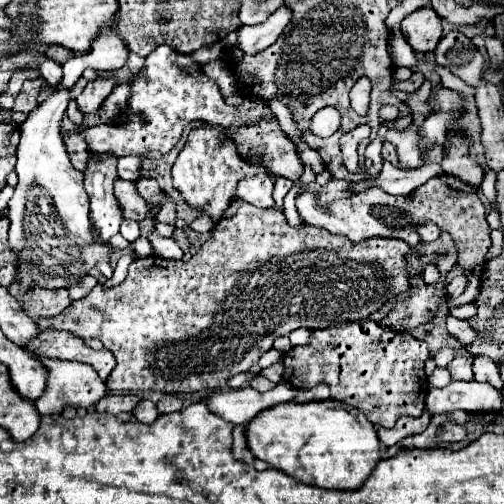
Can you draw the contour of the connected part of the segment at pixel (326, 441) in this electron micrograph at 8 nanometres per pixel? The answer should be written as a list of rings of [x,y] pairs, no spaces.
[[[334,399],[274,405],[246,423],[244,435],[254,457],[274,469],[284,469],[302,483],[324,489],[358,489],[380,461],[376,427],[364,413]]]

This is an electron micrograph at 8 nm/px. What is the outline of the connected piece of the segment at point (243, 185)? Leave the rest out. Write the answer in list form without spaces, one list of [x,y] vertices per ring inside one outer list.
[[[254,175],[254,177],[244,177],[240,181],[240,185],[236,187],[236,197],[256,207],[274,207],[272,191],[274,191],[274,181],[270,175]]]

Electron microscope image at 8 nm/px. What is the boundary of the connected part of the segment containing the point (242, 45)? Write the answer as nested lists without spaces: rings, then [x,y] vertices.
[[[282,5],[264,23],[254,25],[254,27],[240,27],[238,43],[236,43],[238,49],[250,55],[264,51],[280,37],[280,33],[290,23],[290,19],[292,19],[292,11],[286,5]]]

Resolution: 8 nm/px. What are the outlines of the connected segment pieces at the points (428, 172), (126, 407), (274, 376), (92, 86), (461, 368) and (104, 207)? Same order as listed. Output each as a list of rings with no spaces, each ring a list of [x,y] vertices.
[[[384,161],[384,169],[374,179],[352,181],[350,187],[354,193],[360,193],[368,187],[378,187],[390,195],[408,195],[436,175],[442,175],[442,167],[436,163],[428,163],[420,169],[398,169],[394,165],[388,165],[388,161]]]
[[[108,393],[100,403],[96,403],[98,413],[122,413],[122,411],[132,411],[134,405],[138,403],[136,395],[122,395],[122,393]]]
[[[277,362],[272,366],[261,370],[261,374],[275,384],[283,380],[284,366],[282,362]]]
[[[96,77],[94,81],[88,81],[88,85],[84,87],[84,91],[76,97],[76,103],[82,111],[90,113],[90,111],[96,111],[102,101],[112,93],[112,89],[118,85],[118,79],[114,77],[108,77],[108,79],[102,79],[102,77]]]
[[[458,351],[448,365],[448,371],[454,381],[472,381],[472,355]]]
[[[90,153],[88,169],[84,171],[86,193],[90,197],[90,219],[108,243],[120,229],[124,219],[122,209],[114,197],[112,183],[116,179],[116,157],[108,153]]]

